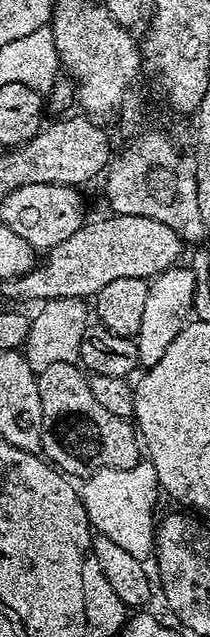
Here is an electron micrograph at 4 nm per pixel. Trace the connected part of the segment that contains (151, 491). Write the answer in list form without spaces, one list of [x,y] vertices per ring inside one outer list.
[[[148,461],[137,463],[131,469],[94,470],[92,474],[80,484],[79,494],[81,504],[89,518],[89,526],[96,534],[109,537],[131,557],[145,561],[155,551],[155,518],[153,510],[157,507],[159,484],[155,465]]]

